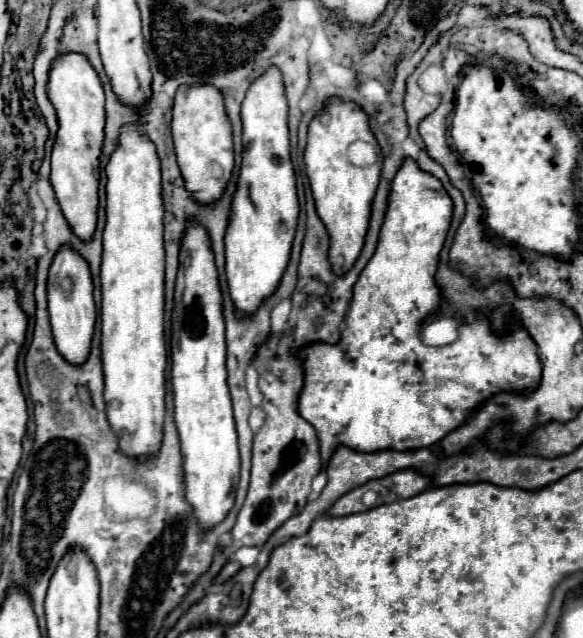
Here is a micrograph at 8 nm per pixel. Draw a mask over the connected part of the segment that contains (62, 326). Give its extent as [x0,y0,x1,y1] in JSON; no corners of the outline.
[48,247,96,365]

